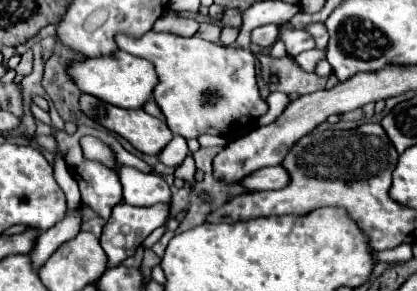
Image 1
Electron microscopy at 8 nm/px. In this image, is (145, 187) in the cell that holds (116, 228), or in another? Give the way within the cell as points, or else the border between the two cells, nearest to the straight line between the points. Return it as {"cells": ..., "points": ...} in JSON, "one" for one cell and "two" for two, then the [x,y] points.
{"cells":"two","points":[[123,201],[126,202],[126,204],[131,204],[132,206],[137,207],[150,207],[155,206],[156,204],[170,205]]}

